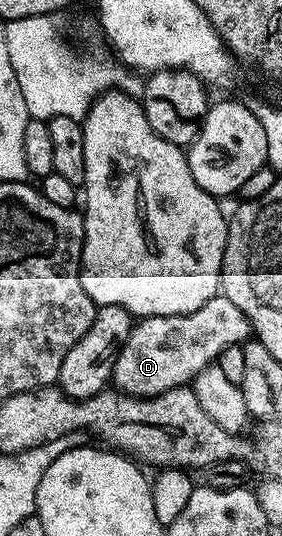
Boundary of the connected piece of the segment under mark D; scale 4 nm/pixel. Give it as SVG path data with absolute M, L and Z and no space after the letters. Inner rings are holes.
M218 294L202 308L179 316L140 319L120 348L113 365L112 385L137 398L150 398L165 391L180 389L197 377L199 371L214 363L225 346L247 342L252 326L243 312L226 296Z

